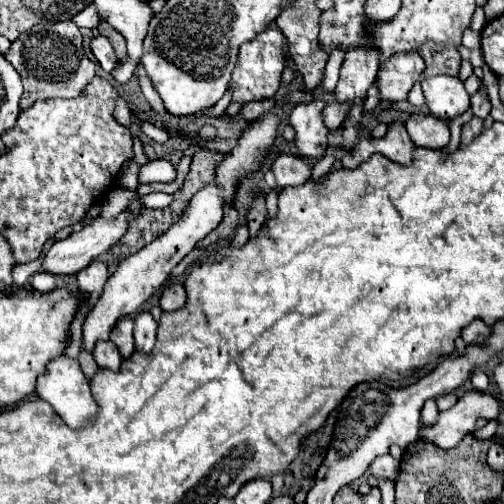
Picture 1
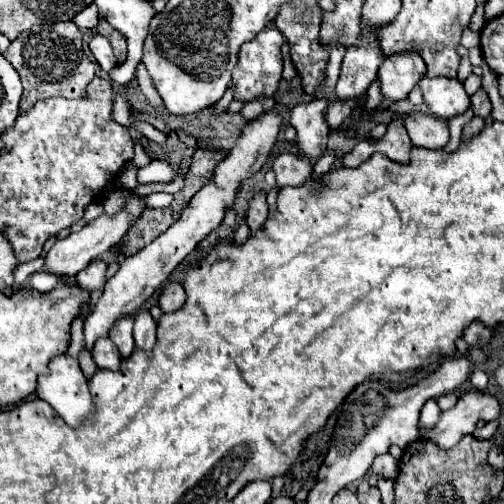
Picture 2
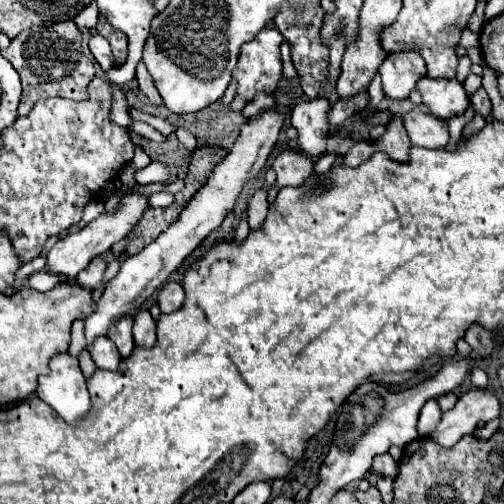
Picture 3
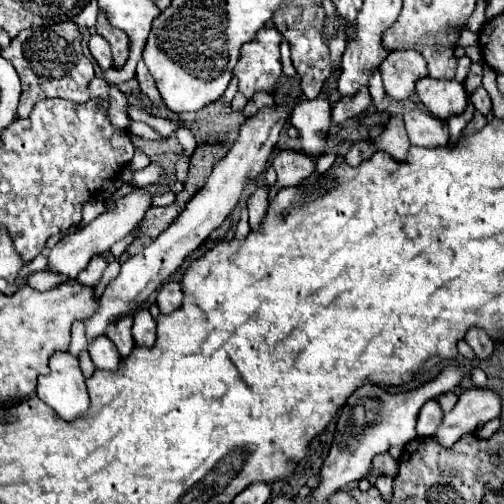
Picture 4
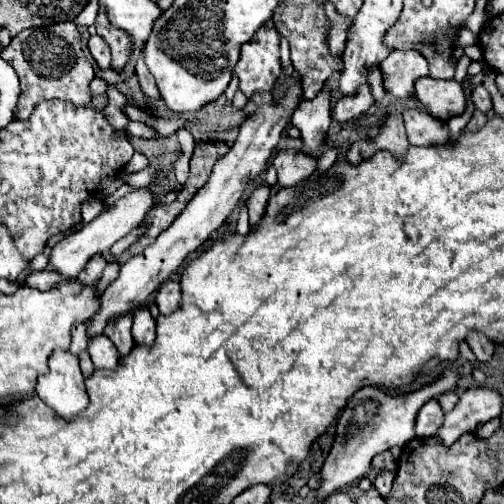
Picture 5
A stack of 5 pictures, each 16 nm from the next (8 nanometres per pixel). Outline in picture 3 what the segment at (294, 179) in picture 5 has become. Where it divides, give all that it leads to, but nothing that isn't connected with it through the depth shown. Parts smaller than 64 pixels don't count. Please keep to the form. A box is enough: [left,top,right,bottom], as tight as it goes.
[272,150,314,188]

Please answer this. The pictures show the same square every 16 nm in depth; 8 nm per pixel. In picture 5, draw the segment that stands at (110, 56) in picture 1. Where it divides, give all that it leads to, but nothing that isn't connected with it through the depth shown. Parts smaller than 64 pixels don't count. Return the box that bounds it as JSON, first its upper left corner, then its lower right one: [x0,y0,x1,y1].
[88,36,110,70]

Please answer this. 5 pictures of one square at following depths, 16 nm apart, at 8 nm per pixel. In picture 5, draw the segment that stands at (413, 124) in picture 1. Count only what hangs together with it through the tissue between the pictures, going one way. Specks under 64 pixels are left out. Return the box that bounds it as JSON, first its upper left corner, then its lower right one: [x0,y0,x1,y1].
[404,108,448,146]

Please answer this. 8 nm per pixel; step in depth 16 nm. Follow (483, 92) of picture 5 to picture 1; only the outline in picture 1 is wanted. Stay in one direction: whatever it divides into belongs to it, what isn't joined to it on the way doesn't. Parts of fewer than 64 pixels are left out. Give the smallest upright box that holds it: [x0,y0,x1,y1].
[472,92,490,118]

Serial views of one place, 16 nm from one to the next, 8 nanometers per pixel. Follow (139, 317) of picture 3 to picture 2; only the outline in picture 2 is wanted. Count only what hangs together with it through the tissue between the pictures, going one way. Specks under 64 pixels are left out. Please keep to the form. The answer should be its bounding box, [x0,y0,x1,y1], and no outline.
[134,310,156,350]

